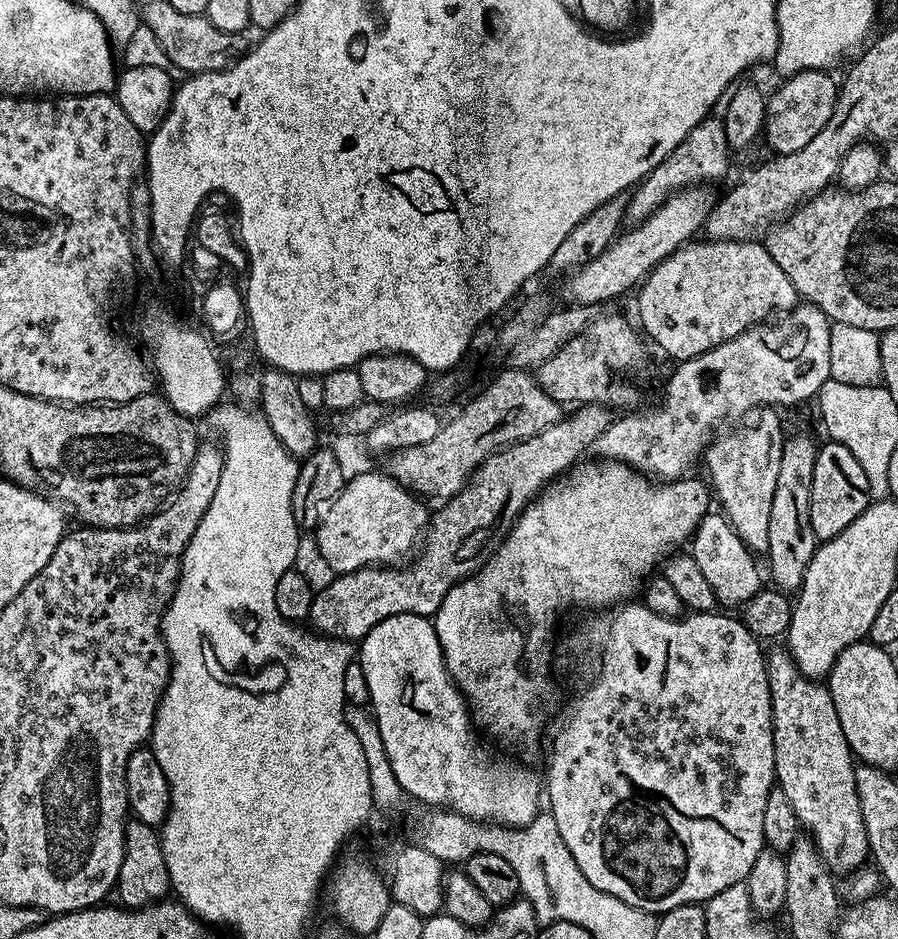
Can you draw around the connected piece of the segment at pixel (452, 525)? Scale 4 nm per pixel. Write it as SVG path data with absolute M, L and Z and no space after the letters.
M581 404L569 412L572 413L561 415L559 420L546 426L546 430L517 444L507 444L487 456L462 490L443 501L437 512L435 509L431 513L419 549L420 557L413 564L369 566L333 575L333 580L313 595L308 615L311 627L319 635L331 636L334 640L359 642L378 622L394 614L435 617L442 606L442 598L450 594L455 584L461 584L483 569L521 512L555 477L552 475L571 469L614 419L613 413L602 404Z

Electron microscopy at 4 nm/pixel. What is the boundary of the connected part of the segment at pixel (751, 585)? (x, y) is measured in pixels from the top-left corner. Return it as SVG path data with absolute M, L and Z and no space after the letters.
M709 514L701 518L700 525L690 537L690 554L706 577L706 582L714 590L717 601L723 604L736 604L743 606L753 595L762 588L760 572L756 569L757 557L738 538L732 529L732 523L723 514Z

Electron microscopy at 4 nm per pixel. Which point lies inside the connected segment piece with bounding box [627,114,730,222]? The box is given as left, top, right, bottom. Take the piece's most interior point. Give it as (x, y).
(702, 156)

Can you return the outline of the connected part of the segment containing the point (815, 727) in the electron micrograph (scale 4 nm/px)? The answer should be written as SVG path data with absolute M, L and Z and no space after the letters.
M786 650L769 651L766 656L768 685L772 699L772 733L774 734L775 783L786 794L801 829L812 837L816 849L826 866L834 874L855 873L865 867L864 859L869 859L866 826L862 822L862 806L858 806L858 786L852 748L842 734L842 722L838 722L838 710L834 710L834 698L819 679L804 676L792 661Z

